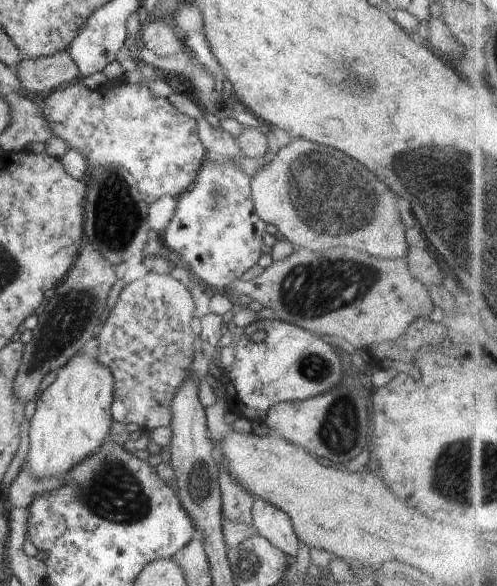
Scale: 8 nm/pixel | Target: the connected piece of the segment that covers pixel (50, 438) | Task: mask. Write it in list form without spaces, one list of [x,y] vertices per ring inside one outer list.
[[[77,354],[56,371],[53,383],[35,401],[35,413],[30,420],[30,450],[25,464],[28,465],[34,478],[61,477],[68,469],[72,469],[96,451],[109,435],[113,420],[110,412],[113,394],[113,374],[105,365],[100,364],[97,358],[89,357],[87,354]]]

